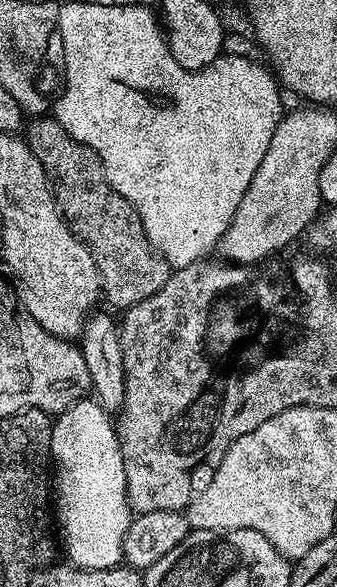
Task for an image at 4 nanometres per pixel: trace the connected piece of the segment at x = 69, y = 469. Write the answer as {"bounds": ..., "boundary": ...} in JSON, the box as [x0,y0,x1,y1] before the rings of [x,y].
{"bounds":[51,399,131,570],"boundary":[[[96,399],[78,400],[73,407],[60,413],[53,420],[51,464],[55,469],[55,511],[61,515],[59,536],[63,541],[64,555],[69,555],[68,563],[91,570],[118,567],[123,560],[125,535],[129,529],[131,509],[125,489],[123,454],[119,450],[115,420],[97,403]]]}

